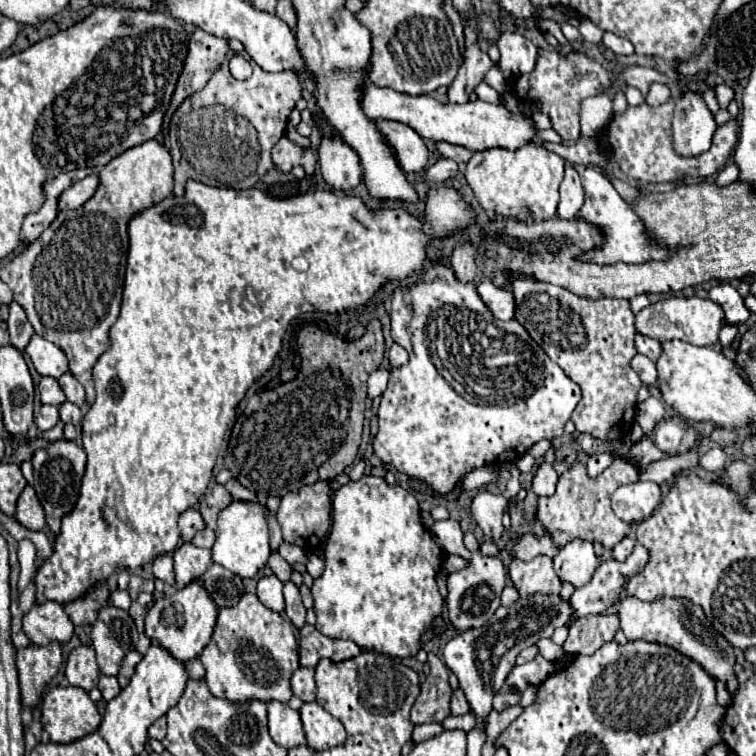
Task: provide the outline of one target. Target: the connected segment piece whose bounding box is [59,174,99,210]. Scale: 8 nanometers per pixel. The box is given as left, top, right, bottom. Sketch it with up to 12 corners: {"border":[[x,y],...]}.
{"border":[[89,174],[61,194],[59,210],[75,210],[95,194],[99,176]]}

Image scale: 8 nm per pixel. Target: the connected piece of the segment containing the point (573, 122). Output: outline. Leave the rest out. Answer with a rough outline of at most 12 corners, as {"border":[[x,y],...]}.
{"border":[[539,50],[517,78],[519,98],[567,142],[579,138],[579,102],[621,74],[585,54]]}

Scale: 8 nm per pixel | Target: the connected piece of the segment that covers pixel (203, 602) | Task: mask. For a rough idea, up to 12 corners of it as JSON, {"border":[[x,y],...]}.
{"border":[[193,580],[147,610],[145,634],[187,664],[211,640],[215,602]]}

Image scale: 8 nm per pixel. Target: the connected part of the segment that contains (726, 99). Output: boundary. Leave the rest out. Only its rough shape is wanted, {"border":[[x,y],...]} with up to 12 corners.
{"border":[[713,84],[719,106],[727,108],[735,96],[727,84]]}

